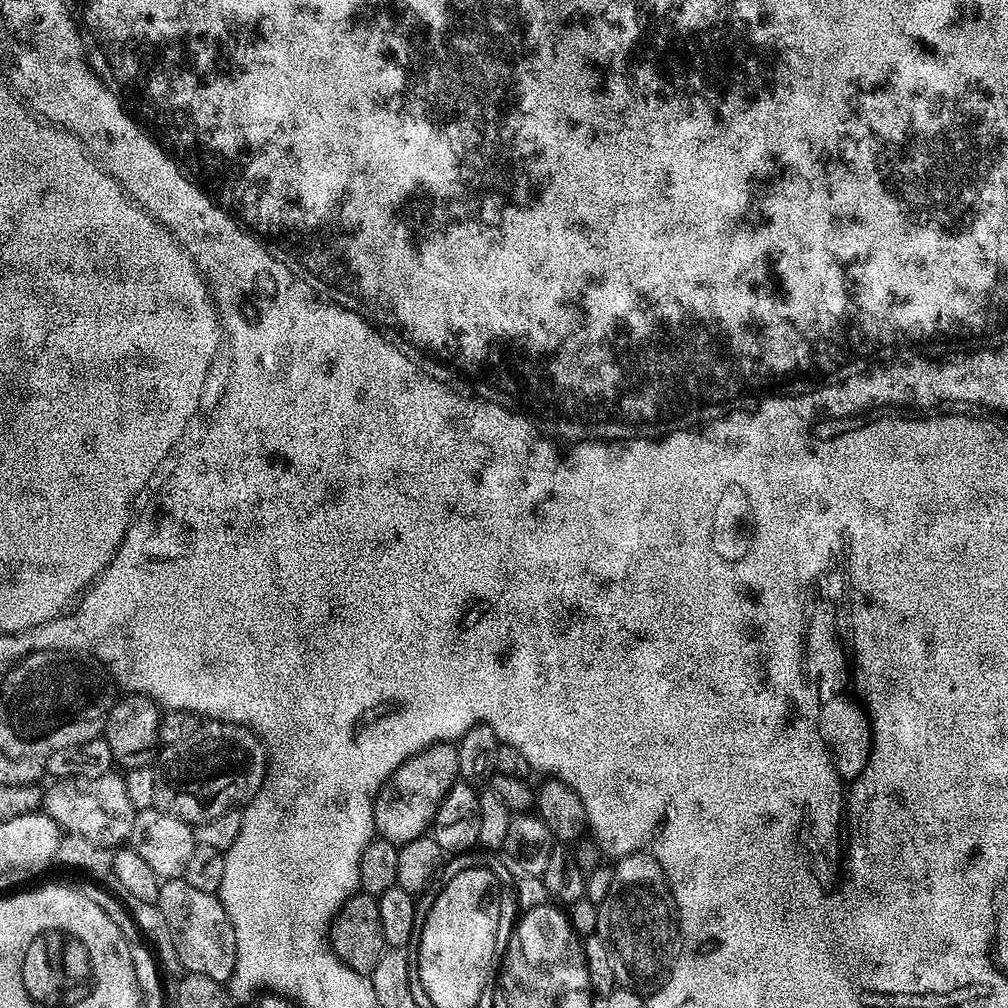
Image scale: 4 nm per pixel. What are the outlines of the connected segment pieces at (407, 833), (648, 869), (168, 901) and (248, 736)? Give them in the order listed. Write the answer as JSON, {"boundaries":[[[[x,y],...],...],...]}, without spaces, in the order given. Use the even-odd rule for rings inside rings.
{"boundaries":[[[[441,742],[414,754],[382,786],[382,790],[376,796],[376,805],[374,806],[374,822],[376,823],[376,836],[379,839],[390,842],[394,845],[412,842],[414,838],[425,835],[432,827],[432,820],[436,816],[438,806],[442,798],[450,790],[452,784],[457,783],[459,777],[457,745],[452,742]]],[[[632,852],[615,861],[610,894],[598,906],[596,935],[602,938],[621,988],[651,994],[668,980],[680,954],[680,922],[672,887],[650,853]]],[[[184,879],[161,880],[156,905],[170,930],[174,950],[185,973],[206,974],[214,982],[227,985],[236,969],[236,943],[234,926],[222,906],[219,895],[206,890],[197,890]]],[[[204,722],[194,738],[169,744],[163,750],[164,765],[158,768],[155,807],[193,826],[247,805],[268,775],[270,753],[264,741],[244,724]]]]}

